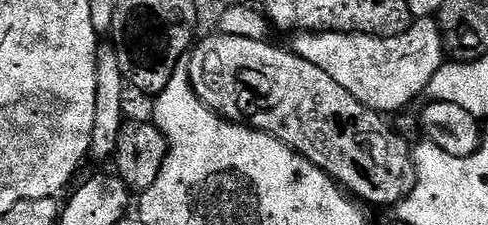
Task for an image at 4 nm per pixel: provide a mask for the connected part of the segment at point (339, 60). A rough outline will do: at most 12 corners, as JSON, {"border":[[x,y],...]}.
{"border":[[433,17],[394,37],[301,31],[292,52],[397,115],[447,61]]}

